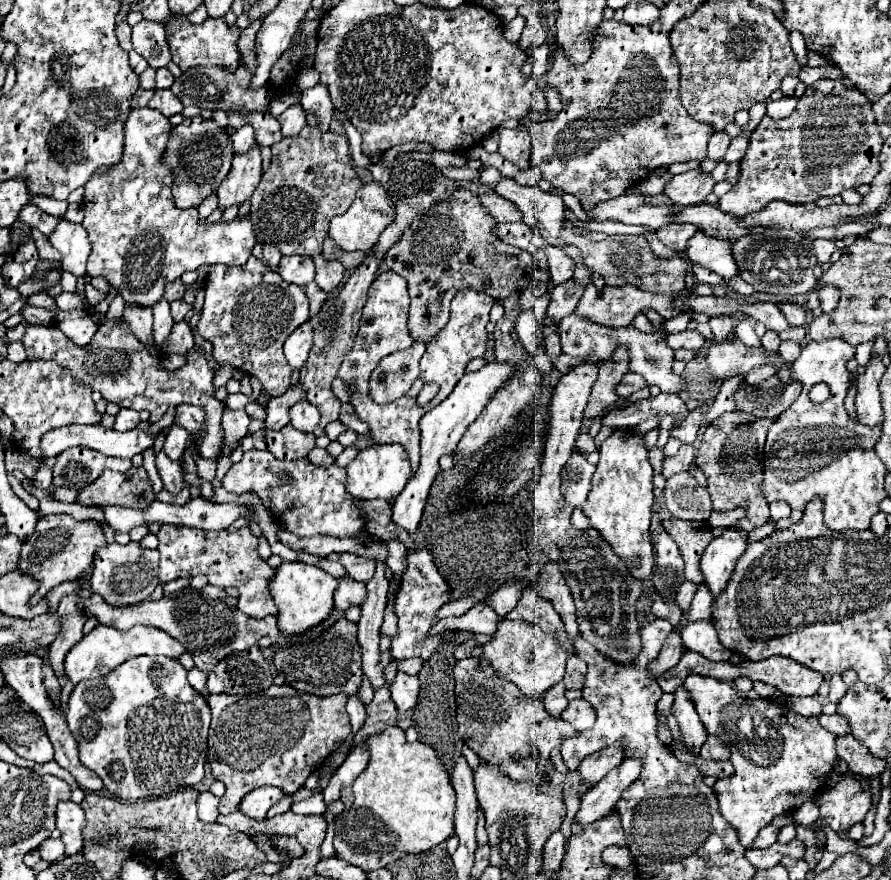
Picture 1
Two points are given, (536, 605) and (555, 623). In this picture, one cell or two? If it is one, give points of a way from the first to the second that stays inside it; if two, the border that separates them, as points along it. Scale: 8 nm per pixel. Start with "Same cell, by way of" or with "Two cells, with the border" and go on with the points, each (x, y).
Same cell, by way of (549, 610)

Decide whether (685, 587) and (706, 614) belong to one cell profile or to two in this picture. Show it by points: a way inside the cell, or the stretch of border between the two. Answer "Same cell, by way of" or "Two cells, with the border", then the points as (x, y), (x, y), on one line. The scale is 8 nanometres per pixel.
Two cells, with the border (686, 620), (689, 614), (689, 607), (691, 606), (694, 594), (697, 590), (697, 585)

